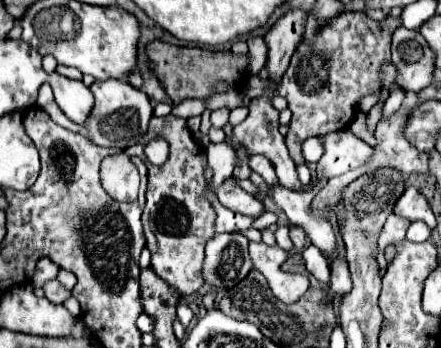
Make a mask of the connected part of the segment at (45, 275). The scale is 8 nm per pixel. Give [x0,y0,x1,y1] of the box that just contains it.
[31,258,59,290]

